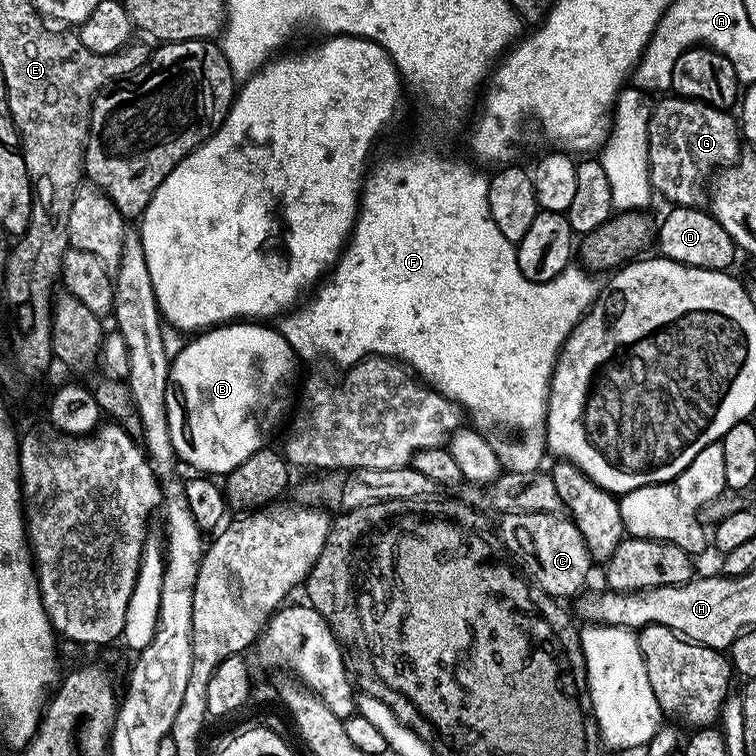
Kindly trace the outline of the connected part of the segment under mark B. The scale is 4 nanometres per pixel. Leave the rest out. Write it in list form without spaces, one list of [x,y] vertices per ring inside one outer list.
[[[233,322],[209,328],[189,339],[179,354],[171,357],[166,394],[170,438],[177,457],[196,468],[192,470],[197,473],[233,472],[250,454],[265,447],[264,439],[272,432],[272,420],[279,418],[288,395],[297,391],[296,352],[279,330],[268,326],[264,322]]]

